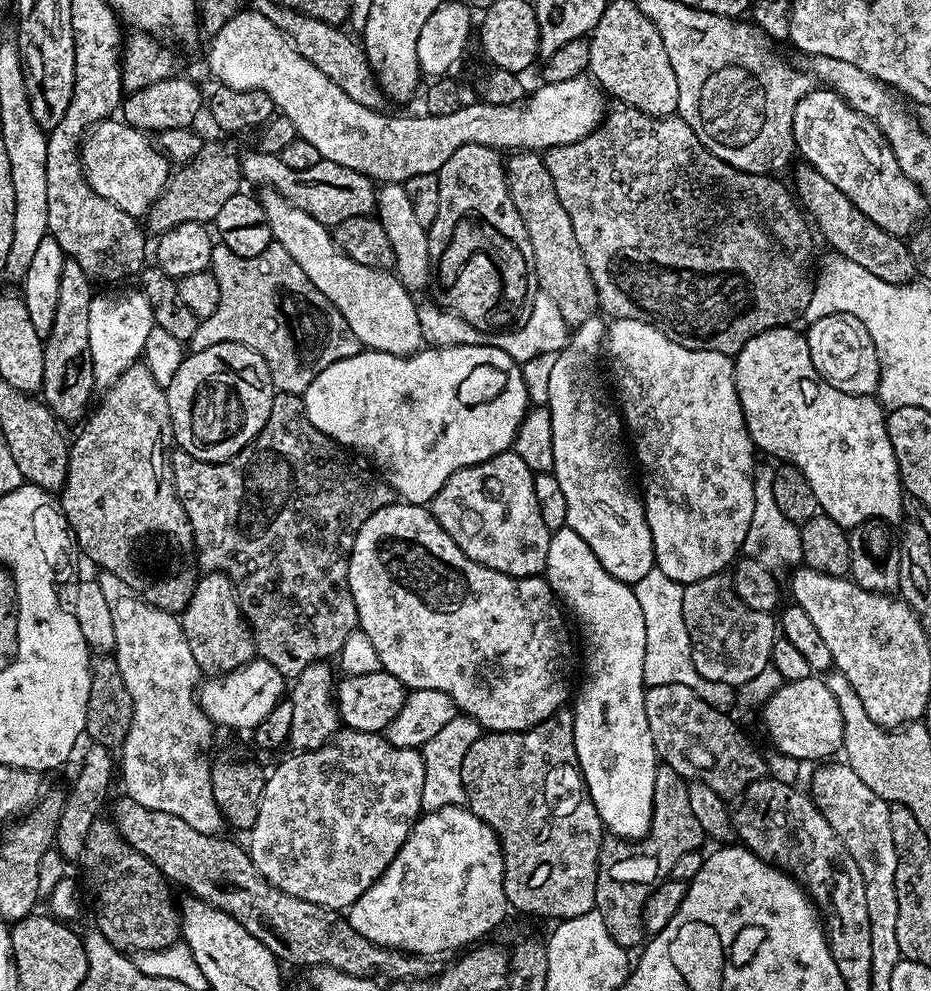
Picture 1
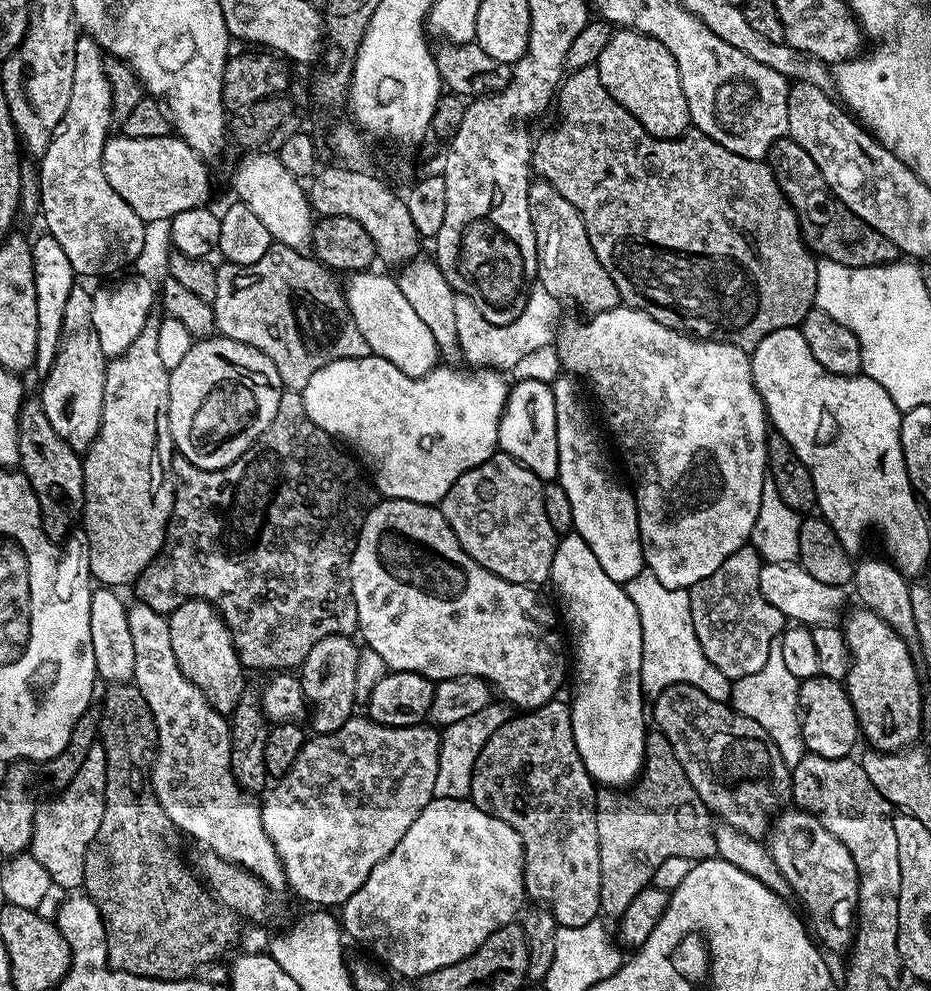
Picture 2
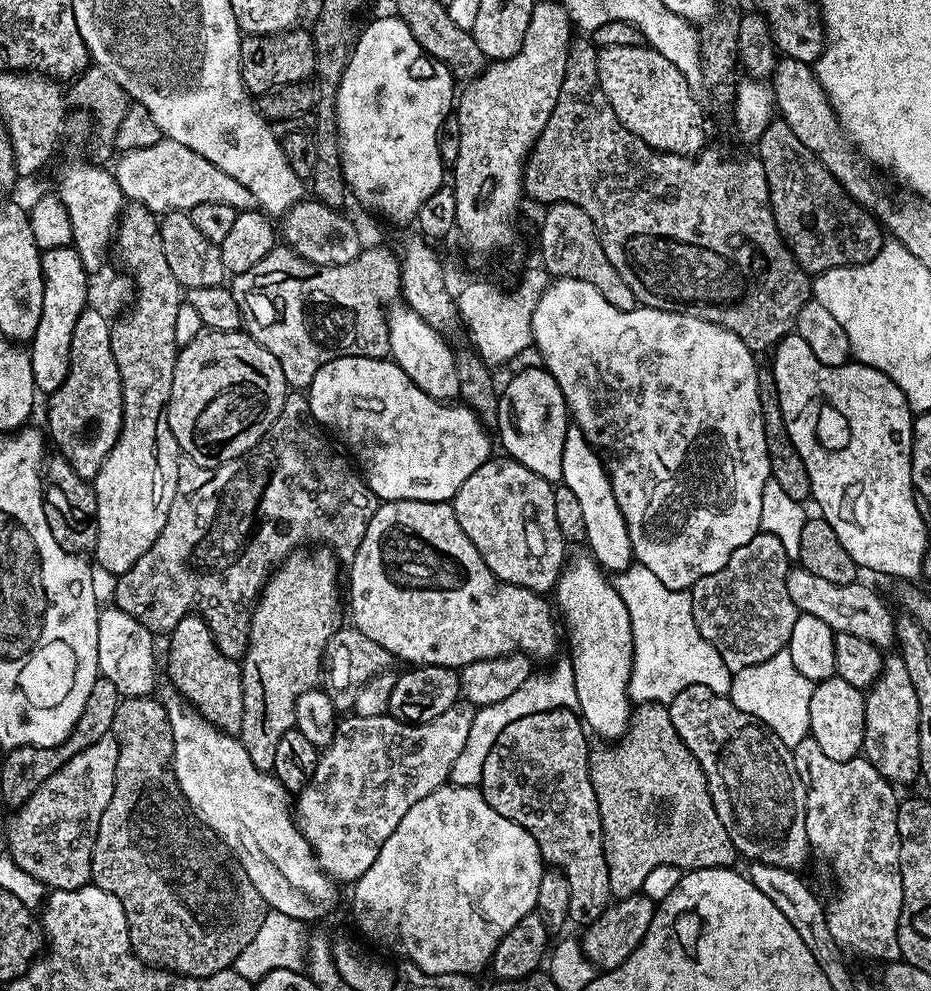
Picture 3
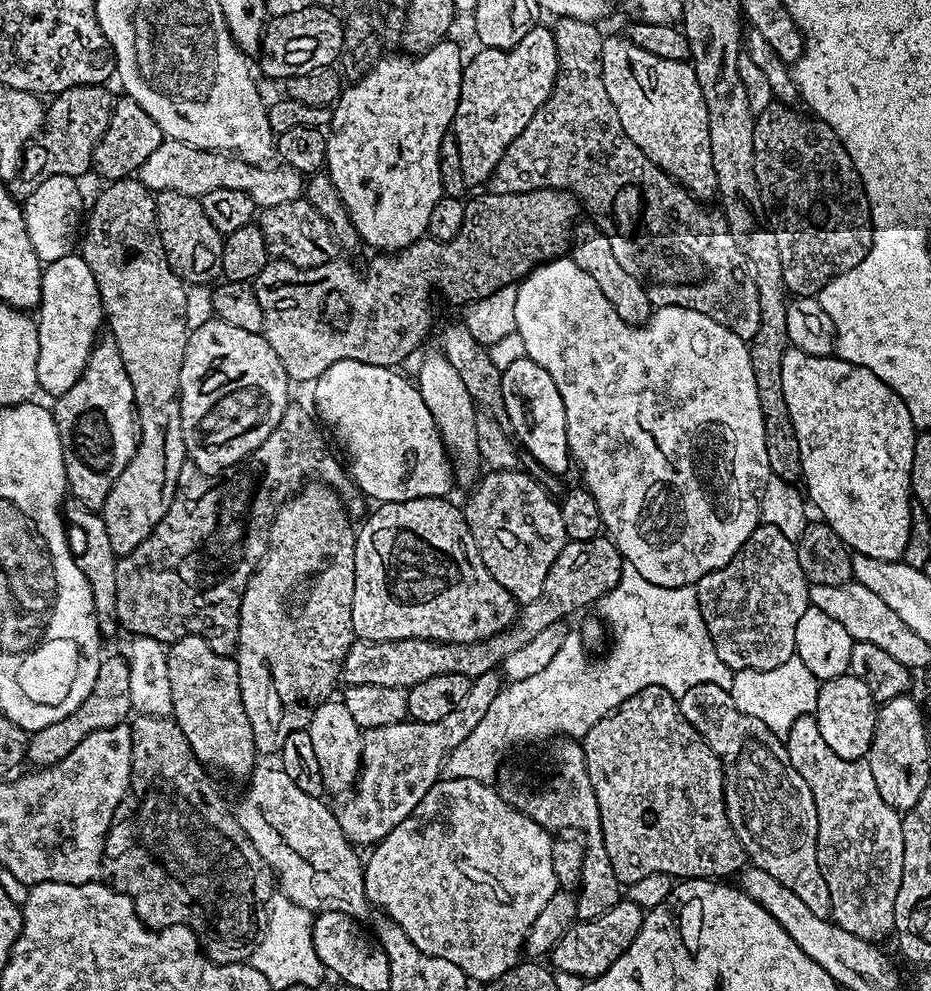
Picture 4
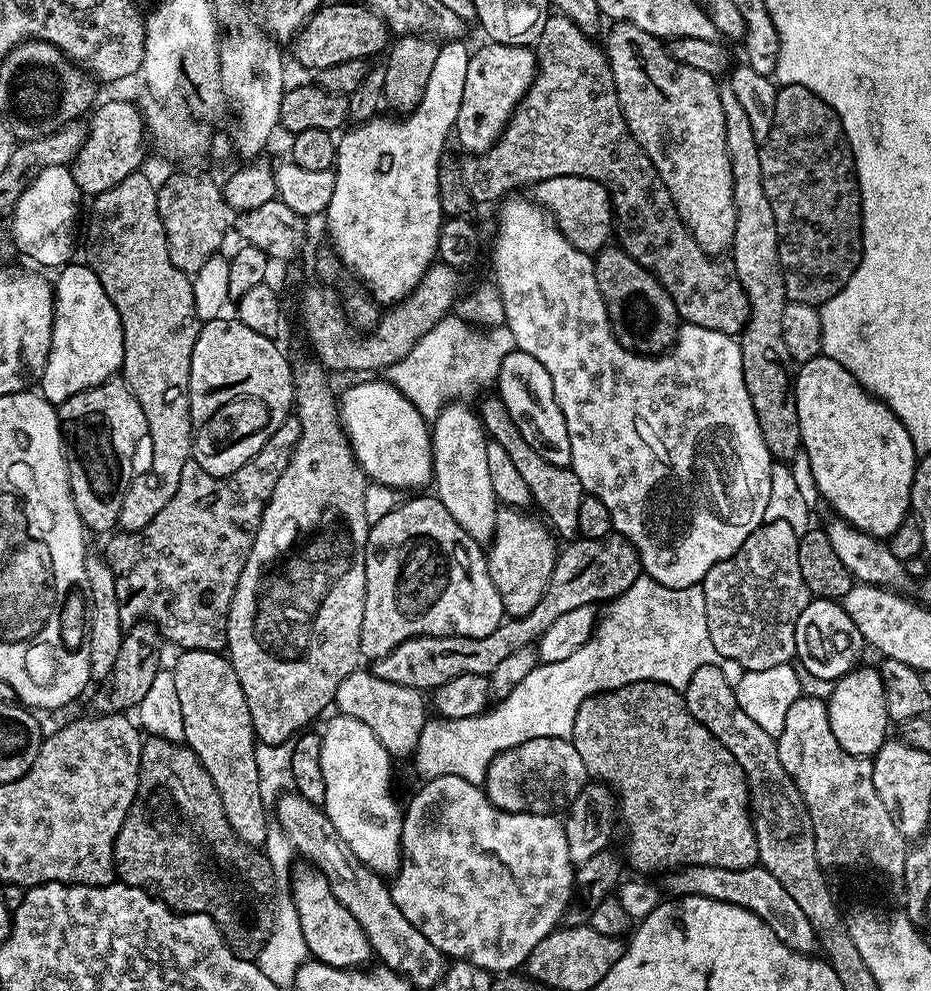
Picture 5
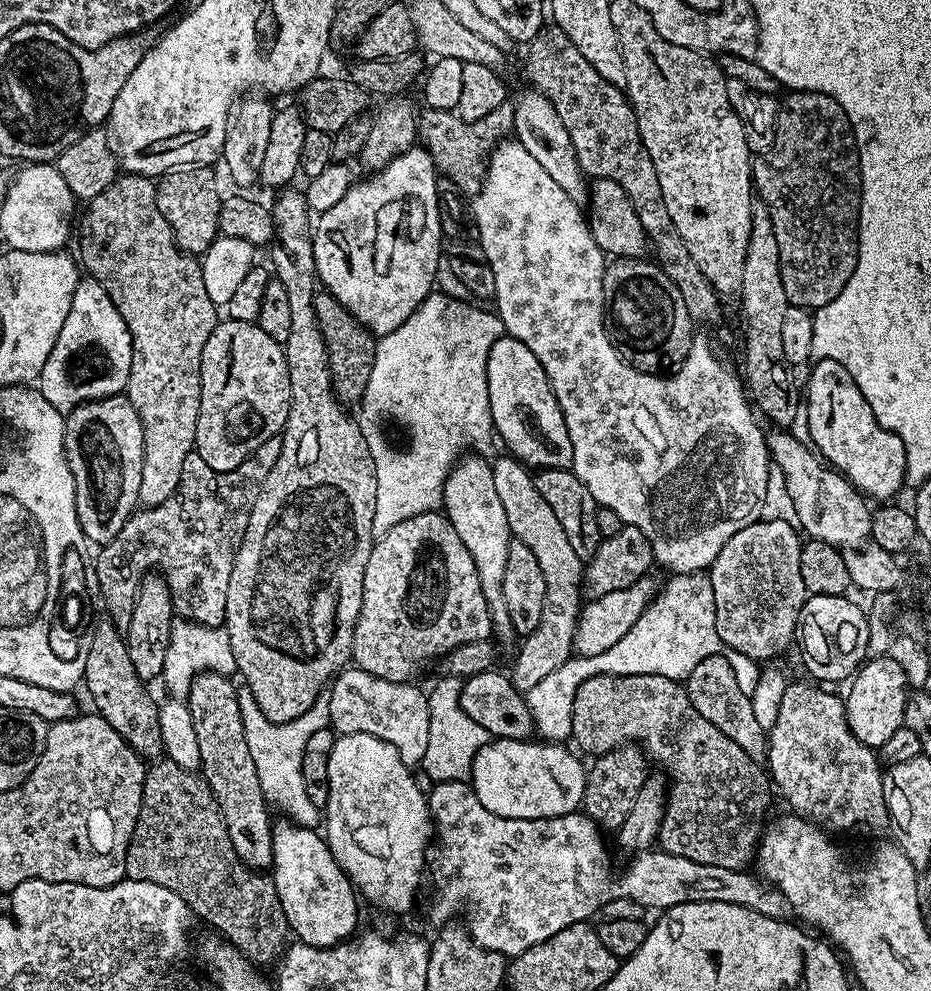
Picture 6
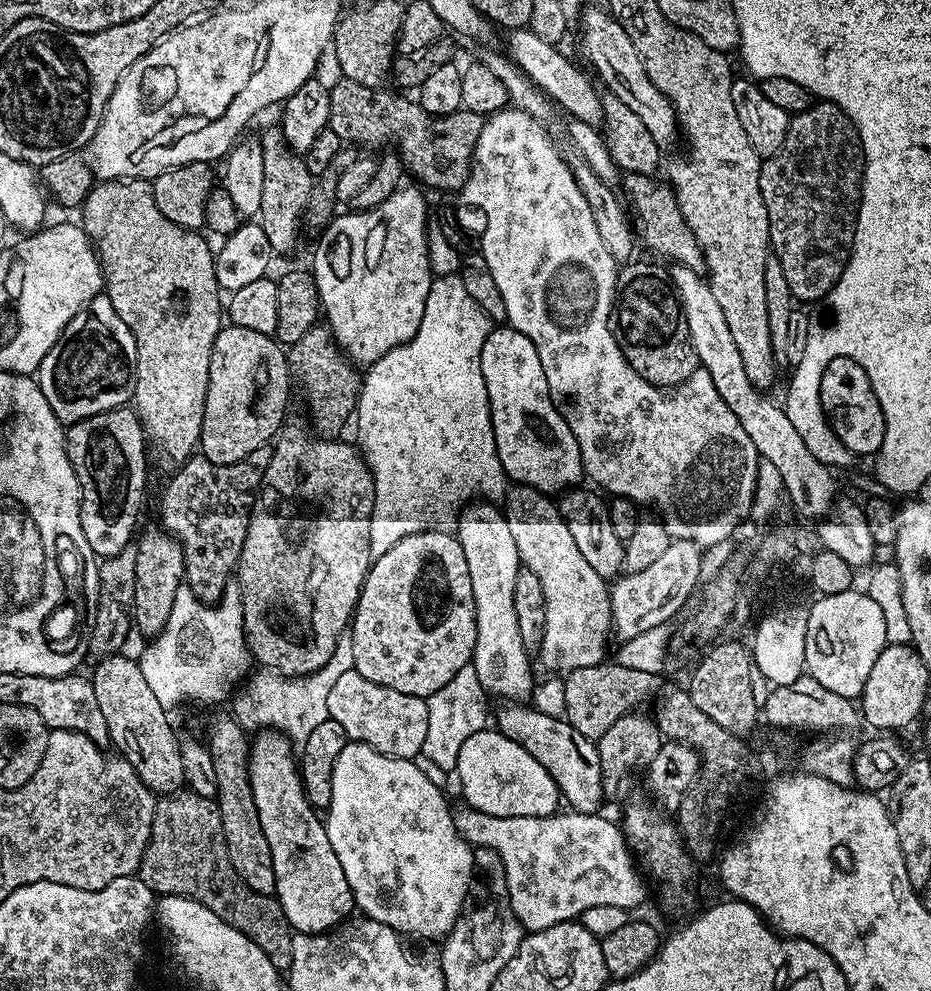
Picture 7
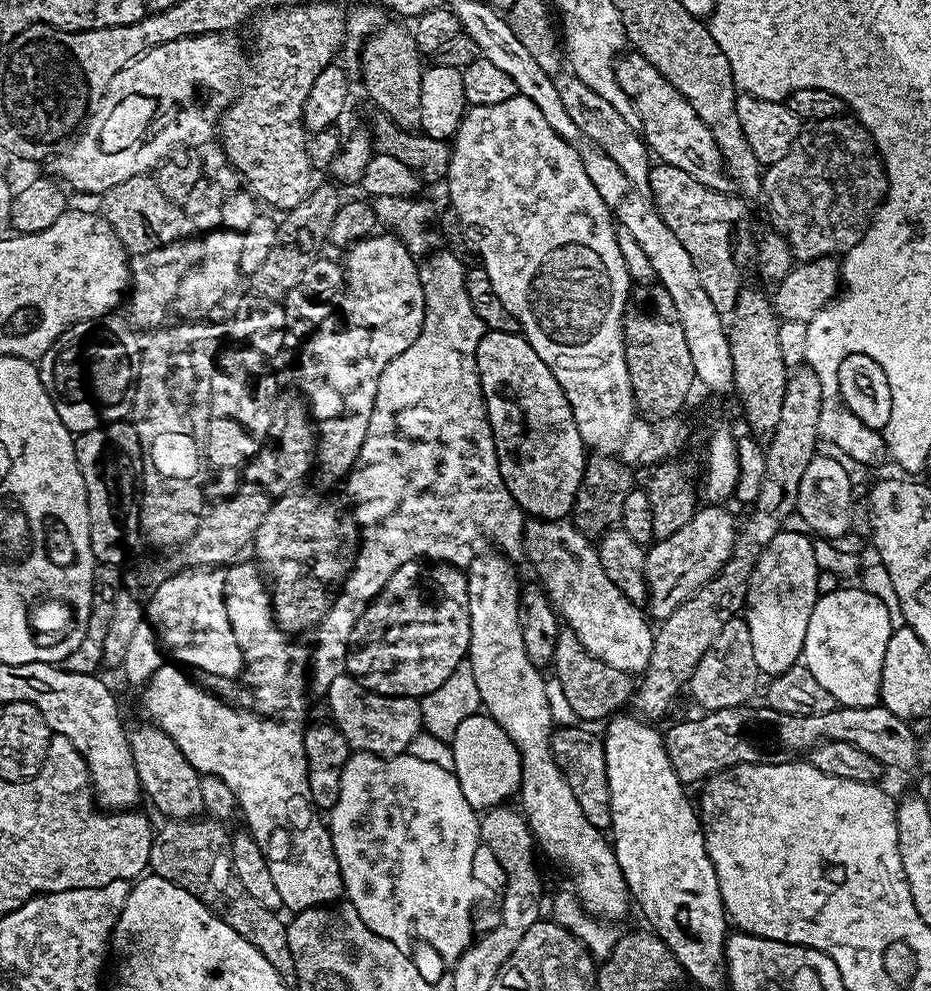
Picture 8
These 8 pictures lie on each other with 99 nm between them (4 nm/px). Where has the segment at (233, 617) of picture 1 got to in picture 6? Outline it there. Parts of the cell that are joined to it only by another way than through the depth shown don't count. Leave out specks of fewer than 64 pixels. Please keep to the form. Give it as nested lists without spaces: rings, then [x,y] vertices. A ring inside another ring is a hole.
[[[201,672],[192,679],[186,703],[194,718],[194,735],[198,738],[202,775],[226,822],[230,846],[234,846],[234,854],[238,854],[247,868],[268,870],[271,869],[274,858],[274,820],[273,817],[268,817],[270,805],[264,798],[262,782],[258,782],[258,770],[254,770],[250,746],[246,746],[242,710],[238,710],[236,697],[238,688],[228,680],[231,679],[227,675],[218,672]]]

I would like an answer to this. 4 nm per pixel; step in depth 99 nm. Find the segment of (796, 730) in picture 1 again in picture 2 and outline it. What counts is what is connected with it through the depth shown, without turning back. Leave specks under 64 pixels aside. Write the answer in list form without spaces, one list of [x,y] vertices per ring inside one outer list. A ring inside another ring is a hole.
[[[822,675],[801,680],[799,711],[802,713],[800,728],[804,746],[811,755],[835,760],[843,760],[853,755],[852,747],[861,731],[856,723],[856,711],[848,697],[847,687],[841,681]]]

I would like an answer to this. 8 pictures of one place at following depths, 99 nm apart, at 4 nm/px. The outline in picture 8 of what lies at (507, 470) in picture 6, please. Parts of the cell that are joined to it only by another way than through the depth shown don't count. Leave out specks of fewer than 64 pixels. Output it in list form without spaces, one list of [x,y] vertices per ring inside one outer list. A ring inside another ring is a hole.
[[[529,519],[524,525],[524,556],[532,563],[533,570],[540,575],[537,576],[539,583],[543,584],[548,592],[552,606],[562,617],[563,623],[571,628],[577,642],[591,656],[614,666],[614,670],[622,670],[629,674],[642,674],[648,669],[652,653],[653,625],[646,619],[645,613],[633,604],[630,598],[626,598],[626,594],[622,594],[622,590],[618,590],[618,586],[614,586],[610,578],[606,578],[606,570],[602,570],[597,545],[578,531],[575,523],[564,520]]]

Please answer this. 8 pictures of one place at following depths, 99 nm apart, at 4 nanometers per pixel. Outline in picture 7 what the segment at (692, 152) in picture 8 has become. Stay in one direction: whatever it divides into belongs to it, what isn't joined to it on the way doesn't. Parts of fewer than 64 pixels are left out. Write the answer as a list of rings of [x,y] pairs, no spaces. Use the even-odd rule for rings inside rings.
[[[588,6],[578,16],[580,40],[584,43],[584,52],[588,55],[593,70],[600,75],[601,82],[608,87],[607,91],[619,98],[622,106],[630,106],[630,110],[638,114],[639,120],[644,123],[646,130],[650,130],[650,138],[654,138],[656,144],[667,146],[674,143],[676,136],[678,140],[678,121],[672,103],[666,98],[666,94],[662,94],[650,82],[650,78],[646,78],[642,58],[638,58],[638,50],[634,50],[634,42],[630,42],[626,30],[622,30],[622,26],[603,7],[600,8]]]

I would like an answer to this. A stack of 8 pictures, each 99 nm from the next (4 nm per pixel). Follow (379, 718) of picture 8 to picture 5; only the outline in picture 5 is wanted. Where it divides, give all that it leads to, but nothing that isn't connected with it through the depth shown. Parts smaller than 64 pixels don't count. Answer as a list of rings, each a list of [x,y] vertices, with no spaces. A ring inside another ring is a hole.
[[[371,670],[351,672],[336,691],[334,701],[339,715],[358,718],[358,722],[366,722],[374,734],[378,734],[378,742],[386,746],[386,750],[394,757],[411,757],[416,750],[416,743],[424,729],[426,713],[424,713],[425,693],[419,688],[398,686],[394,682],[386,682],[375,676]]]

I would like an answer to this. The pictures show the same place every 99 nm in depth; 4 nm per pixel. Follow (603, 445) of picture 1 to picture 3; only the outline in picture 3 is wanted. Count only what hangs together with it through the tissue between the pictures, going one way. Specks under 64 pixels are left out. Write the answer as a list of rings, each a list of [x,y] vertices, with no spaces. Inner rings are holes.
[[[569,426],[566,442],[562,442],[562,482],[578,497],[578,503],[582,506],[582,519],[586,522],[586,548],[592,559],[605,573],[625,572],[634,563],[626,518],[622,518],[622,510],[618,510],[618,498],[614,498],[601,455],[582,434],[582,430],[575,426]]]

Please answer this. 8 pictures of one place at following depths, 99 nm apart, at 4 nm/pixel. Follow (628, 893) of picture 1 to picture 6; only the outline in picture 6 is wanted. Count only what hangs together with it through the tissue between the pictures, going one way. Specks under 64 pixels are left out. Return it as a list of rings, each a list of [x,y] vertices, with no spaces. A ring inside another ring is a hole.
[[[658,674],[586,678],[586,682],[578,686],[578,694],[574,694],[571,739],[576,740],[575,747],[581,753],[589,752],[592,758],[631,742],[643,749],[653,765],[661,764],[665,768],[663,771],[671,784],[658,841],[663,851],[678,854],[678,858],[690,858],[690,862],[706,862],[706,866],[726,866],[726,870],[749,867],[766,824],[764,815],[768,812],[768,803],[774,797],[769,773],[765,765],[750,758],[734,738],[726,738],[714,722],[706,722],[706,718],[694,710],[694,702],[690,702],[688,689],[681,681]]]

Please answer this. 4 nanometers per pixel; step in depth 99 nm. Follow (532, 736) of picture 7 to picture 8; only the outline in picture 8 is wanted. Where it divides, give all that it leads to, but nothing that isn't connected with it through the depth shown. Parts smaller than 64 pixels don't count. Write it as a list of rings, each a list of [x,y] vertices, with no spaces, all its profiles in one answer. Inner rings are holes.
[[[576,726],[580,728],[557,727],[552,733],[552,753],[554,762],[562,770],[570,790],[574,790],[574,798],[578,798],[578,806],[582,806],[582,814],[586,814],[586,822],[590,826],[601,830],[608,830],[612,827],[612,807],[610,806],[610,782],[606,778],[606,754],[604,753],[604,742],[599,735],[591,732],[591,727]]]

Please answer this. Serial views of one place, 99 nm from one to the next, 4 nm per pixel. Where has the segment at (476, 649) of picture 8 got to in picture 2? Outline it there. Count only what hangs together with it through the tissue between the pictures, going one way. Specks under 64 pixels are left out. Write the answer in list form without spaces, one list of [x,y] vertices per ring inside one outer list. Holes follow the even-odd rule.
[[[369,270],[351,273],[347,280],[343,285],[344,299],[362,338],[366,338],[371,355],[389,360],[407,376],[425,376],[437,367],[434,334],[430,334],[430,326],[425,326],[422,318],[414,314],[414,306],[406,302],[406,294],[402,294],[391,275],[379,276],[376,270]]]

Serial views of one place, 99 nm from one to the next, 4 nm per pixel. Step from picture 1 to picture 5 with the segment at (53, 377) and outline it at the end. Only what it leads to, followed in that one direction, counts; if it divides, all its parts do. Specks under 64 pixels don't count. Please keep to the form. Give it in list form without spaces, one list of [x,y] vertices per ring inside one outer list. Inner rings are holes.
[[[113,378],[71,396],[66,403],[59,405],[58,415],[64,454],[68,458],[68,481],[80,523],[87,531],[89,528],[92,532],[111,533],[119,525],[122,498],[126,498],[126,490],[132,484],[132,459],[136,456],[136,447],[140,439],[145,439],[148,430],[146,414],[142,414],[138,398],[134,398],[123,379]]]

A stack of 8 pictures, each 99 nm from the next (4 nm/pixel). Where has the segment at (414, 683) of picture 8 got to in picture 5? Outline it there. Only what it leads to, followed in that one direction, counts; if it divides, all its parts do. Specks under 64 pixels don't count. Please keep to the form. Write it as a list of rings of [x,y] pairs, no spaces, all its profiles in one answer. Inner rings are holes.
[[[416,494],[413,500],[397,503],[394,510],[390,510],[390,514],[386,514],[386,518],[379,520],[377,524],[371,525],[368,530],[368,541],[366,542],[366,602],[364,603],[364,617],[362,618],[362,634],[360,635],[360,654],[361,657],[367,658],[369,661],[382,658],[386,654],[390,654],[390,650],[394,650],[394,646],[398,646],[402,642],[406,642],[415,636],[465,636],[466,638],[486,638],[486,634],[491,634],[493,630],[498,630],[498,626],[503,624],[506,619],[506,613],[502,604],[502,598],[498,594],[498,590],[494,586],[494,582],[490,578],[490,570],[488,569],[488,557],[485,549],[474,538],[470,538],[470,534],[466,534],[466,530],[462,530],[462,526],[458,526],[458,522],[454,522],[454,514],[450,514],[450,510],[446,510],[446,506],[442,506],[442,502],[434,494],[428,496],[420,496],[424,494]]]

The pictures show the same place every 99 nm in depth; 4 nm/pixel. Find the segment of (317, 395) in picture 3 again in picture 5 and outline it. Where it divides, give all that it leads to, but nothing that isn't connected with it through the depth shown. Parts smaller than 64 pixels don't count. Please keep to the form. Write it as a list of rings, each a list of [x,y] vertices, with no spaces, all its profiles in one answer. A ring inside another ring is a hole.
[[[364,378],[361,384],[352,384],[345,390],[344,396],[339,397],[338,403],[340,406],[340,422],[344,426],[344,431],[348,434],[348,441],[352,444],[352,452],[356,456],[356,460],[360,464],[360,469],[364,475],[368,477],[369,481],[384,484],[387,488],[395,488],[403,490],[403,488],[416,488],[412,490],[420,490],[423,484],[426,486],[432,484],[432,433],[430,431],[429,421],[425,420],[422,414],[418,414],[418,410],[414,406],[414,402],[410,402],[410,398],[403,396],[393,384],[388,383],[384,378]]]

